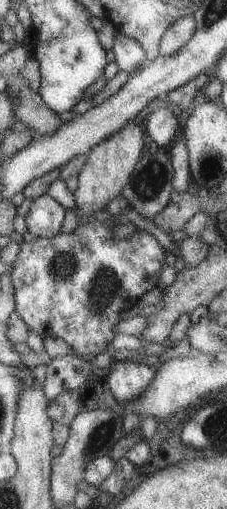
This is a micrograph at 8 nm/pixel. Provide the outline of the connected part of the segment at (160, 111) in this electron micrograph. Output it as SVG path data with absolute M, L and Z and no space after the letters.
M160 106L149 112L145 123L146 136L152 140L152 144L156 148L167 149L175 135L180 132L181 122L173 112L170 112L168 106L164 108Z

